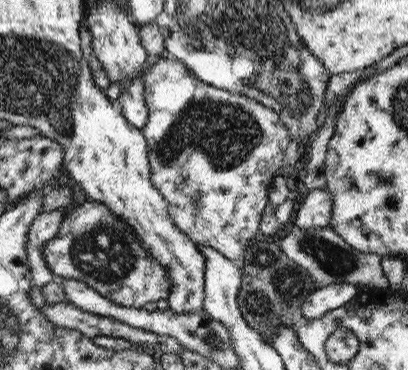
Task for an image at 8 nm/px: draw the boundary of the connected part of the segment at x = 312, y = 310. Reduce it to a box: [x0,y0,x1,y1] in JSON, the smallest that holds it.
[302,283,359,319]

